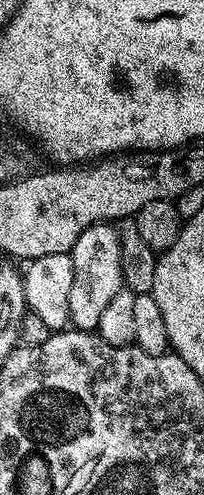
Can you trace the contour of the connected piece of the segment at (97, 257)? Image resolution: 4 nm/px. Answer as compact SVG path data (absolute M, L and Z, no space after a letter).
M114 224L90 225L77 239L70 252L73 263L73 287L69 290L68 318L74 328L84 331L98 330L101 311L109 299L120 289L121 257L119 255L119 230Z

